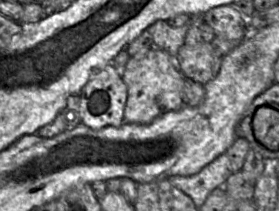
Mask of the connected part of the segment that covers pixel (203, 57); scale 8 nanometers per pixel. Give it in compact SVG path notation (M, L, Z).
M203 41L195 46L183 44L176 57L185 78L203 87L212 79L213 49L211 43Z

